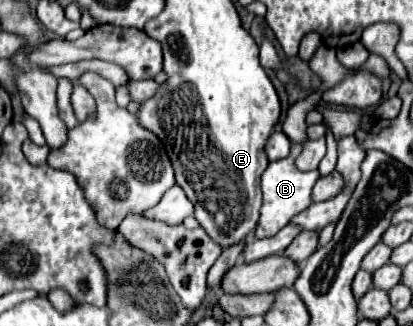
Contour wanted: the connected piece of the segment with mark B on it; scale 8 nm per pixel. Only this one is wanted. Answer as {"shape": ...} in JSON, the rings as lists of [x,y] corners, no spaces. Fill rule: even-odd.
{"shape":[[[292,144],[290,154],[282,160],[270,162],[266,172],[262,174],[262,194],[264,194],[264,202],[260,208],[260,222],[256,228],[256,238],[270,238],[276,236],[278,230],[282,230],[296,214],[300,214],[302,210],[306,210],[312,204],[312,188],[316,184],[316,180],[320,178],[318,170],[312,172],[300,172],[294,166],[296,156],[300,154],[302,144]]]}

